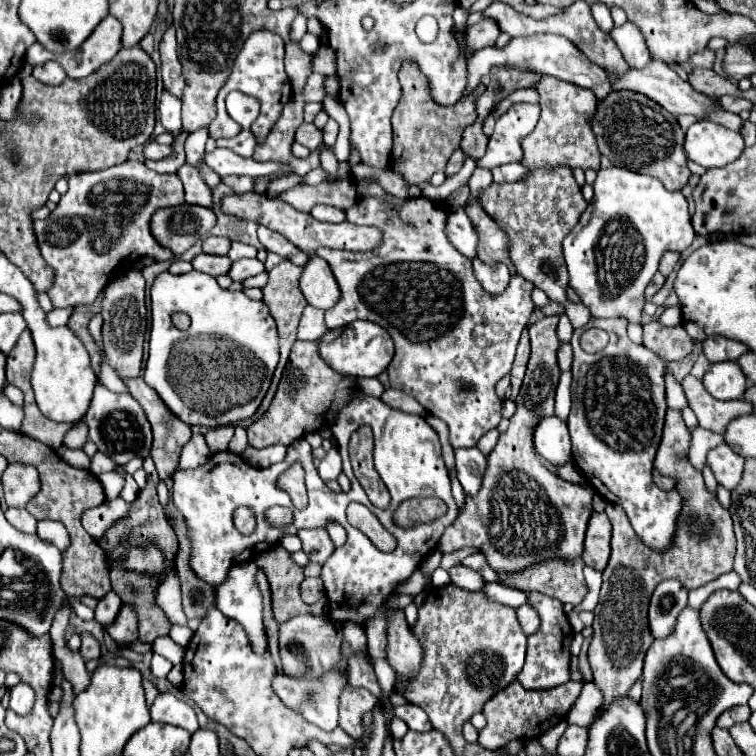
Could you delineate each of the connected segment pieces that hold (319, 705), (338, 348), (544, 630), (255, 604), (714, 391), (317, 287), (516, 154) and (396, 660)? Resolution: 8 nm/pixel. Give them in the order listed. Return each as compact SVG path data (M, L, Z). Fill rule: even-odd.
M341 656L341 662L339 662L339 668L335 672L329 672L327 676L323 676L323 680L319 682L307 682L307 680L293 680L289 678L287 674L279 672L273 680L273 686L275 686L275 692L277 696L283 700L283 704L287 708L291 708L293 712L301 714L307 722L323 728L325 732L331 732L337 728L337 710L339 710L339 694L343 690L343 684L345 684L345 678L343 678L343 668L347 668L347 658Z
M355 320L349 326L329 330L321 338L321 356L327 364L331 364L333 370L345 376L379 376L387 370L391 358L393 358L393 340L385 328L381 328L375 322L367 320Z
M527 592L527 604L531 604L541 620L541 626L535 634L527 636L527 656L525 656L525 666L517 674L517 680L521 682L523 688L527 690L547 690L561 686L569 680L569 644L573 640L573 628L569 636L569 620L563 612L563 602L557 598L543 596L539 592Z
M255 562L233 566L229 578L217 588L217 608L225 616L243 624L255 652L263 654L267 640L263 638L263 596L255 582L257 570Z
M737 362L711 364L703 376L703 384L717 400L735 400L747 390L747 378Z
M311 256L311 260L307 262L307 266L303 270L299 284L301 284L301 292L303 292L305 300L311 306L325 310L325 308L333 308L339 300L337 280L335 280L329 264L319 256Z
M515 104L503 114L497 124L495 132L489 138L487 154L477 160L479 168L491 170L495 166L503 166L509 162L521 162L523 150L521 140L535 128L539 120L539 104Z
M393 612L389 616L389 628L387 628L387 660L393 666L393 670L405 678L411 678L423 658L423 648L419 646L419 640L411 634L409 624L405 620L403 612Z

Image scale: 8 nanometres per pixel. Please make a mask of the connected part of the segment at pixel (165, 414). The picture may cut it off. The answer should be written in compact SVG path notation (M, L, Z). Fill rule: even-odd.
M141 376L137 378L131 378L131 380L123 380L123 384L129 388L129 394L143 406L149 422L151 422L151 428L153 428L153 448L151 448L151 458L155 460L155 466L157 466L157 472L159 472L159 478L161 480L167 480L171 478L171 472L175 472L177 468L177 462L179 462L179 454L181 454L181 448L191 440L191 426L185 424L185 422L179 422L177 416L171 416L169 408L163 404L163 400L157 396L157 392L145 384L145 380Z

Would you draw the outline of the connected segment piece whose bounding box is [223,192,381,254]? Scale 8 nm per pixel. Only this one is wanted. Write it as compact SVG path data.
M255 192L223 198L223 212L243 218L243 220L253 220L261 226L267 226L267 228L283 234L289 242L293 242L295 246L299 246L303 252L309 252L309 254L315 254L315 250L321 246L339 248L339 250L369 250L369 248L379 246L379 240L381 240L381 232L373 226L357 226L351 222L339 222L339 224L319 222L319 220L311 218L311 214L299 212L283 200L273 200L263 194L255 194Z

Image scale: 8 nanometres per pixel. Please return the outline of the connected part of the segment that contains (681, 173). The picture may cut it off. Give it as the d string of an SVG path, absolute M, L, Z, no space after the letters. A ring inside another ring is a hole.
M631 90L611 92L611 96L597 102L597 110L591 118L591 130L597 136L601 154L607 156L613 166L655 176L667 190L681 190L687 184L691 172L685 164L687 156L683 152L685 132L677 124L675 116L651 98Z

